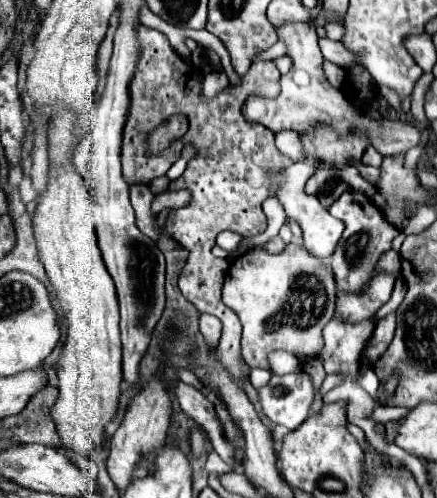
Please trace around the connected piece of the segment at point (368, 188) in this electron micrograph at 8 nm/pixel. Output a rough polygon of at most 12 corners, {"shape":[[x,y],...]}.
{"shape":[[353,166],[340,168],[339,175],[354,190],[371,197],[377,189]]}

